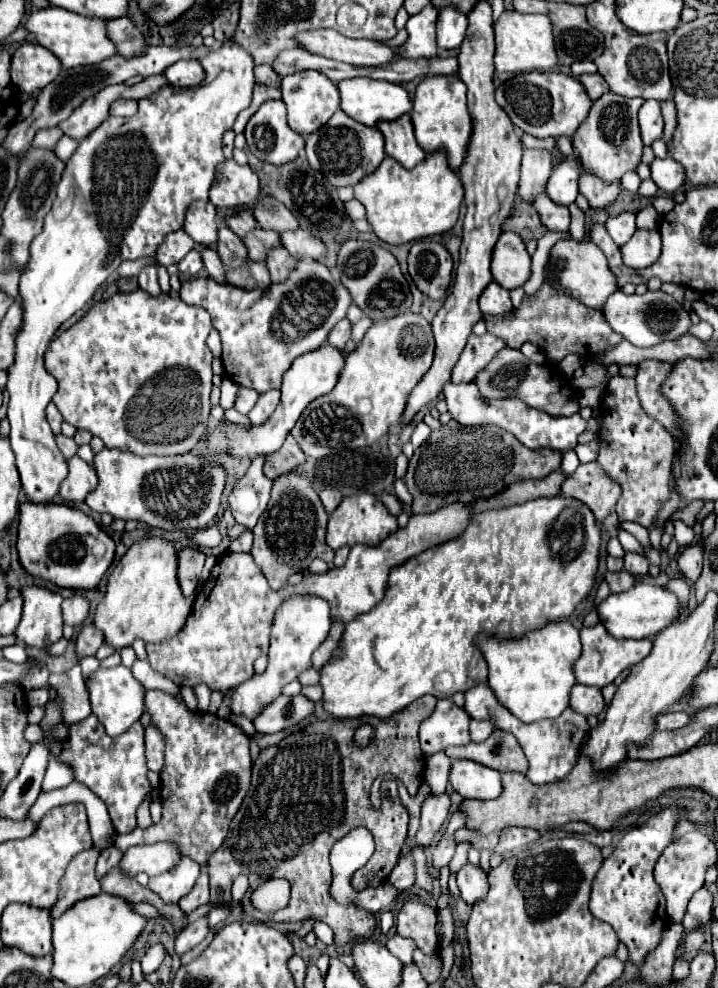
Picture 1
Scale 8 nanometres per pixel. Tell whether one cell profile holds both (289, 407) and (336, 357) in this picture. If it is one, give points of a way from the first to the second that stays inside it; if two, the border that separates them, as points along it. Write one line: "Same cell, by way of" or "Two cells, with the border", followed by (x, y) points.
Same cell, by way of (292, 408), (318, 369)

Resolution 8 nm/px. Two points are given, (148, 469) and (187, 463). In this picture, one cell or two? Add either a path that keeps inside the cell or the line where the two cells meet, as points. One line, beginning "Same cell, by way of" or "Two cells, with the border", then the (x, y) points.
Same cell, by way of (162, 463)

